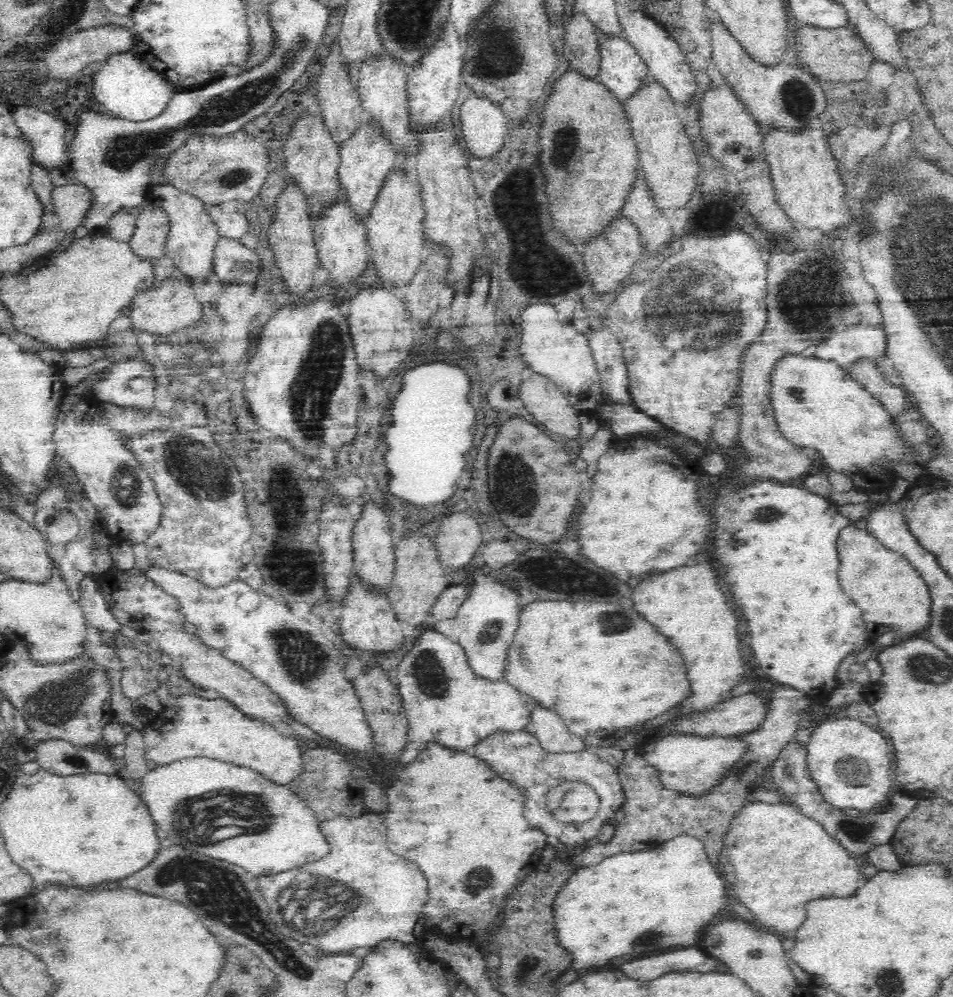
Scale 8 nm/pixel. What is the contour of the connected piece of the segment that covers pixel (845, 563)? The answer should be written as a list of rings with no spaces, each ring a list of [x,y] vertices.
[[[846,526],[838,538],[840,562],[840,584],[848,598],[863,612],[867,634],[896,632],[910,636],[926,630],[930,624],[932,595],[926,581],[909,560],[886,548],[868,530]]]

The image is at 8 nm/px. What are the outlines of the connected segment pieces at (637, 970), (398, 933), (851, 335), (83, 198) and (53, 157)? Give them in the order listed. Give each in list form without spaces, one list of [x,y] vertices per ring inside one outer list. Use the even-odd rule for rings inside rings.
[[[682,948],[675,951],[667,951],[657,956],[649,956],[636,959],[636,962],[622,964],[622,971],[628,978],[634,980],[656,980],[670,972],[718,972],[720,962],[712,956],[706,956],[706,952],[698,948]]]
[[[368,813],[321,822],[319,829],[330,844],[330,852],[322,860],[258,878],[259,891],[270,906],[269,918],[281,933],[297,940],[300,945],[312,944],[320,954],[327,955],[348,953],[360,946],[376,947],[384,940],[420,944],[426,932],[422,918],[426,880],[422,880],[422,872],[418,872],[414,862],[394,856],[394,852],[388,850],[382,818]],[[318,876],[322,876],[322,880],[330,880],[330,884],[342,884],[338,886],[338,901],[346,901],[352,896],[353,902],[351,899],[350,903],[342,905],[341,910],[340,904],[337,904],[323,914],[320,914],[322,908],[314,910],[314,914],[306,914],[310,912],[310,908],[306,908],[310,900],[322,899],[322,893],[314,888],[318,884]],[[339,911],[343,913],[342,920],[338,920],[338,924],[326,924],[326,919]]]
[[[861,322],[840,326],[837,333],[818,343],[814,356],[822,360],[837,362],[838,366],[844,369],[849,369],[854,362],[860,362],[860,360],[871,360],[877,365],[878,360],[887,353],[886,350],[888,348],[888,334],[886,333],[885,326],[883,323],[877,325],[865,325]]]
[[[72,180],[66,185],[55,186],[52,192],[54,210],[60,217],[60,226],[72,230],[84,222],[90,208],[94,206],[96,195],[86,185]]]
[[[15,108],[14,118],[32,145],[35,164],[46,170],[66,168],[68,153],[60,120],[36,108]]]

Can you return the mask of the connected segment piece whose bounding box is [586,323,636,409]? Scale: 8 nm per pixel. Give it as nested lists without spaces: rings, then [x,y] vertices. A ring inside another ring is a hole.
[[[606,325],[598,332],[586,334],[590,338],[590,348],[599,372],[599,383],[603,395],[612,404],[634,406],[634,397],[630,393],[628,365],[624,359],[624,349]]]

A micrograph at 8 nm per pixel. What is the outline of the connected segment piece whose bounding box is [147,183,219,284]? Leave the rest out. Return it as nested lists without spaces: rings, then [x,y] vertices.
[[[169,183],[151,185],[147,198],[151,206],[168,211],[169,231],[163,256],[172,258],[173,268],[179,269],[188,280],[205,284],[215,274],[214,254],[219,234],[216,225],[204,210],[204,202]]]

